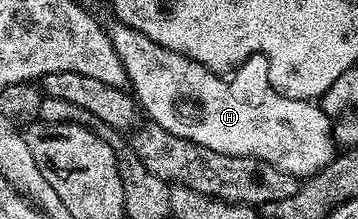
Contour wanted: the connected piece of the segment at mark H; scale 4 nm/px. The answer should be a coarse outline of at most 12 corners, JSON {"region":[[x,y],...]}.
{"region":[[125,23],[106,30],[147,118],[297,177],[332,162],[319,102],[225,77]]}

